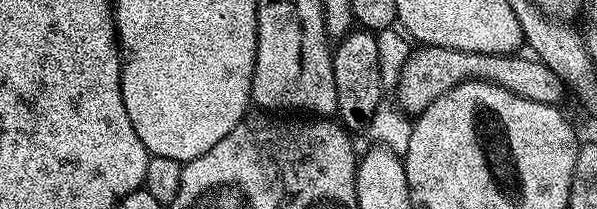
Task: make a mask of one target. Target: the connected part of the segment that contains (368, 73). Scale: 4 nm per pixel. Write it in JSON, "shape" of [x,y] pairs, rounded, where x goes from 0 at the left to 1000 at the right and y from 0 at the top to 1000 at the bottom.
{"shape":[[[608,134],[591,139],[578,163],[561,225],[556,263],[556,321],[559,325],[559,402],[566,440],[563,545],[568,579],[585,627],[608,627],[626,555],[626,536],[637,522],[640,502],[637,445],[647,426],[647,397],[633,306],[630,163]]]}

